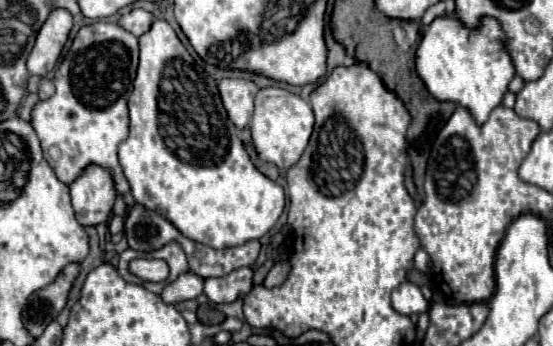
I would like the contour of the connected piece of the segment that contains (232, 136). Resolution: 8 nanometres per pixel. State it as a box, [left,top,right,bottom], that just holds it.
[118,21,284,249]

